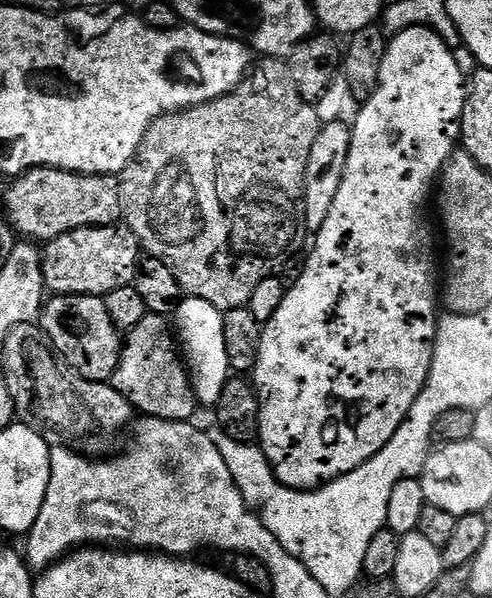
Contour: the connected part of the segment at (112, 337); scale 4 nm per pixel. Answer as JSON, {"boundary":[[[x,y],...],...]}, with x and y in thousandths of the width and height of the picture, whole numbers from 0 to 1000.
{"boundary":[[[118,492],[102,497],[83,513],[79,543],[104,569],[110,587],[122,594],[130,610],[154,630],[175,632],[179,639],[211,640],[220,640],[228,634],[246,600],[250,565],[226,535],[226,522],[217,522],[211,497],[195,492]]]}

